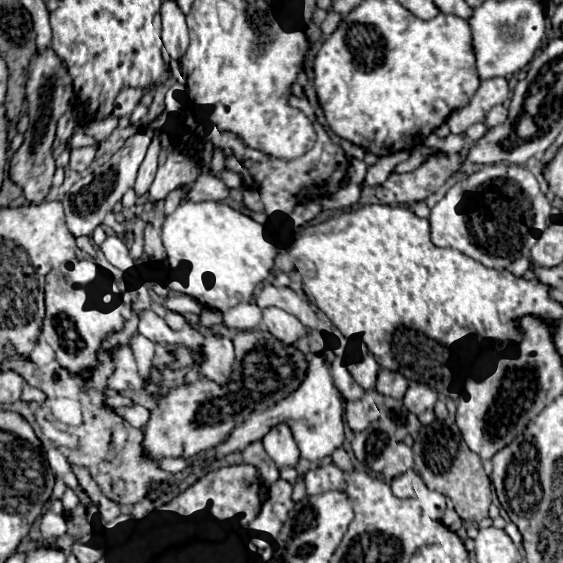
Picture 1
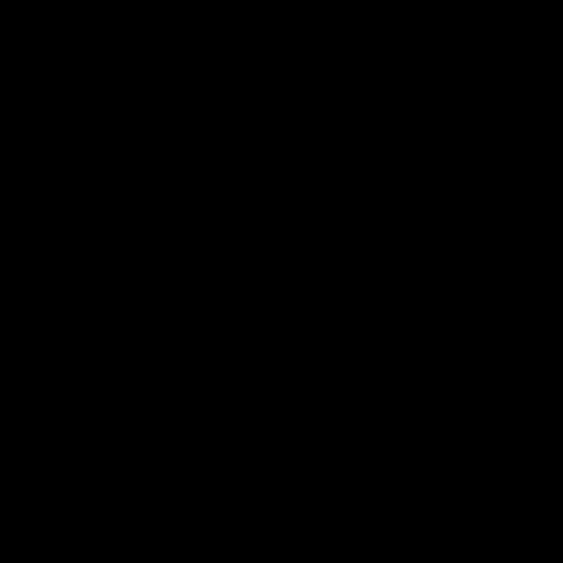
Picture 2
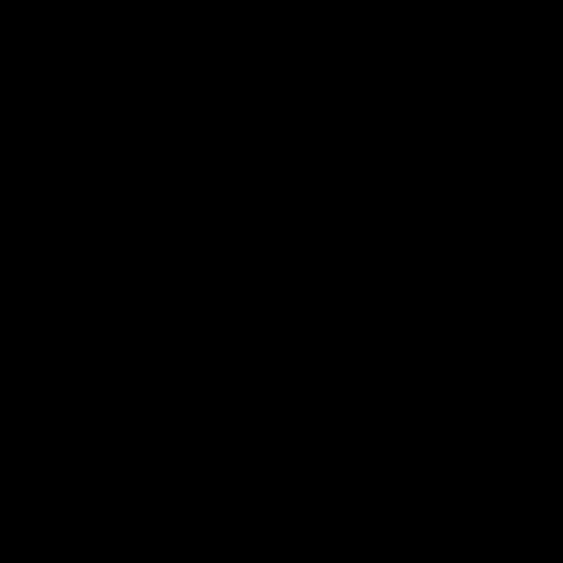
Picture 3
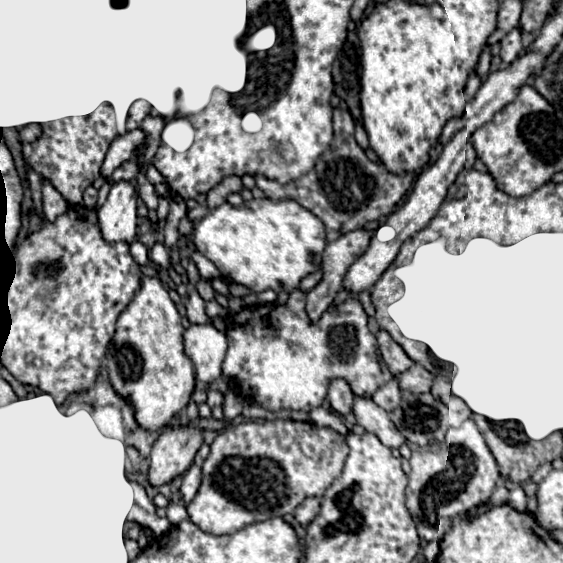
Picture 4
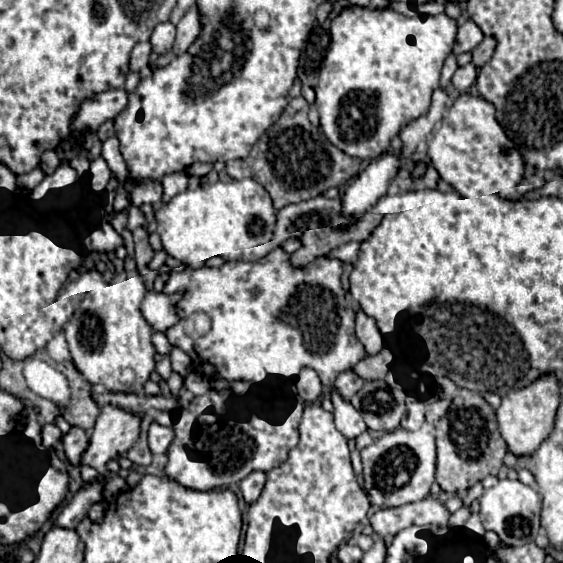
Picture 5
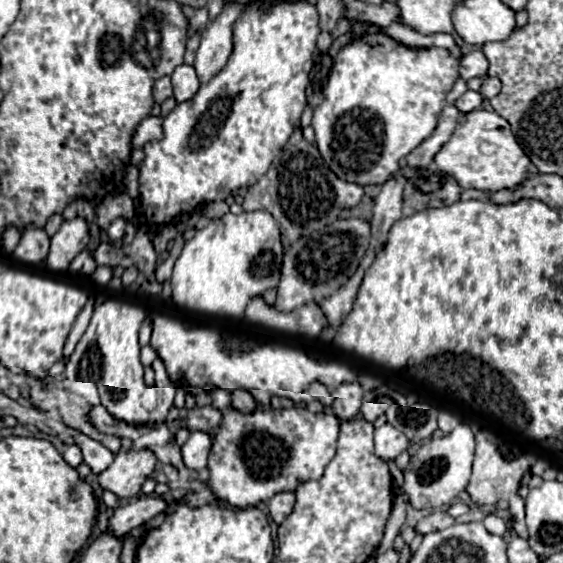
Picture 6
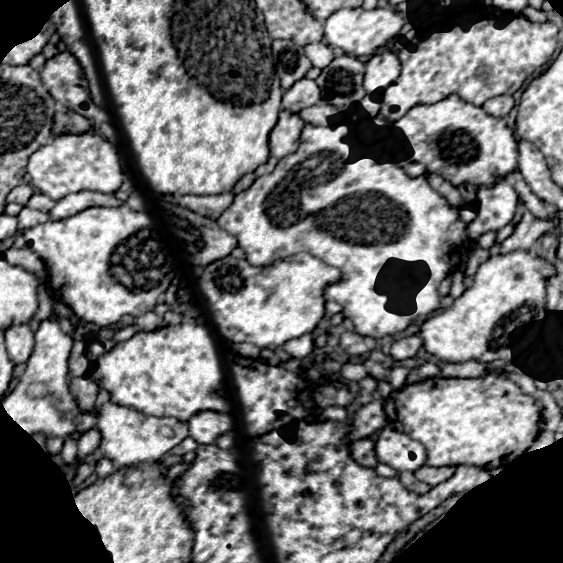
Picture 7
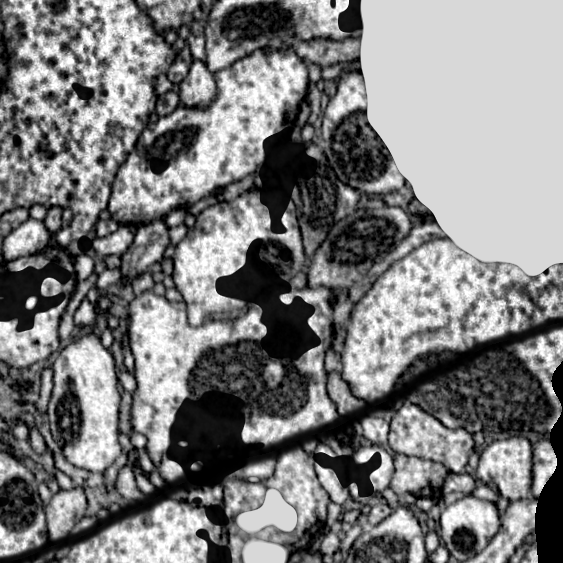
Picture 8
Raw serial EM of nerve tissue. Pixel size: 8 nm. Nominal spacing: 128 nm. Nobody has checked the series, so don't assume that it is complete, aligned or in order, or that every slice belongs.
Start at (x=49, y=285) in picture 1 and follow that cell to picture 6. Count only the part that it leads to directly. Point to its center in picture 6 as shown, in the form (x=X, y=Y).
(x=106, y=357)

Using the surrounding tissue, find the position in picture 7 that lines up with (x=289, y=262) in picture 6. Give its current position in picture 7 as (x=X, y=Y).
(x=208, y=266)

